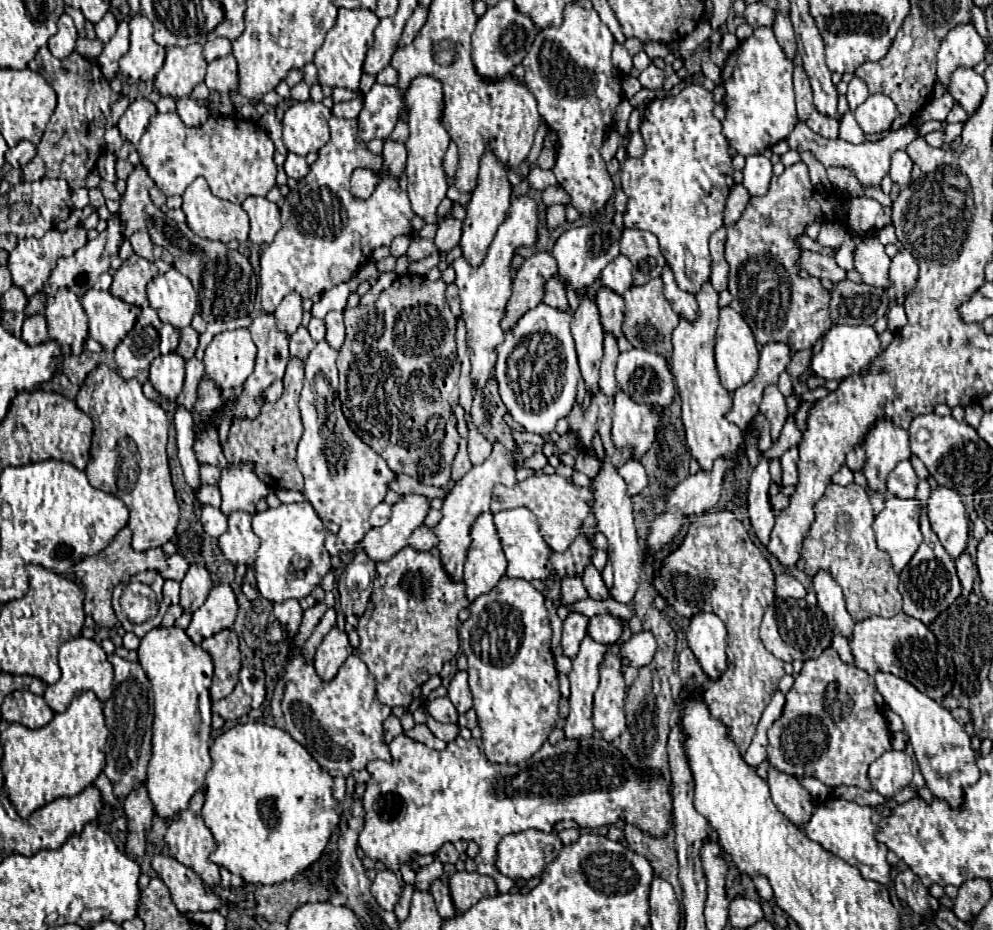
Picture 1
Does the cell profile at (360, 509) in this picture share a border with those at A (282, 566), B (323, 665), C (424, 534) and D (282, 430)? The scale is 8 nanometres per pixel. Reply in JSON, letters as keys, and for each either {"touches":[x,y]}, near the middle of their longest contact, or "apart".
{"A":{"touches":[315,511]},"B":"apart","C":"apart","D":{"touches":[301,427]}}

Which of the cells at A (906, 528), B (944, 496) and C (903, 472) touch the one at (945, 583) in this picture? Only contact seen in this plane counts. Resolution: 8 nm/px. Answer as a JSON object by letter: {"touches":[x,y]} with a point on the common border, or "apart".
{"A":{"touches":[921,534]},"B":{"touches":[934,531]},"C":{"touches":[916,488]}}

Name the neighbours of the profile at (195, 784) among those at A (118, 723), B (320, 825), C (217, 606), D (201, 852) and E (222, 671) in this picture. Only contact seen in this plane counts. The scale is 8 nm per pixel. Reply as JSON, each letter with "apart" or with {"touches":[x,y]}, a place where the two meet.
{"A":{"touches":[153,715]},"B":{"touches":[210,766]},"C":{"touches":[190,638]},"D":{"touches":[183,808]},"E":{"touches":[213,671]}}

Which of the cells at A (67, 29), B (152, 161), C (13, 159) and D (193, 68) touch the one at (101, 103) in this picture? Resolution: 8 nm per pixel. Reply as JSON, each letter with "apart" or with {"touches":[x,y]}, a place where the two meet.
{"A":{"touches":[58,57]},"B":"apart","C":{"touches":[32,158]},"D":"apart"}

